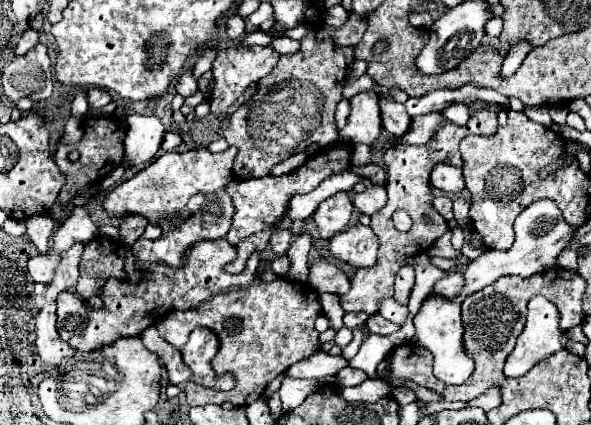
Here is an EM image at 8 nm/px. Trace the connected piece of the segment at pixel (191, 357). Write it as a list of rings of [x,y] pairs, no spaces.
[[[194,328],[190,334],[190,340],[186,342],[186,346],[180,350],[182,352],[182,360],[184,364],[192,370],[194,374],[194,382],[202,384],[202,386],[210,386],[210,388],[226,388],[226,378],[218,378],[212,370],[212,358],[218,352],[218,336],[208,330],[208,328]]]

